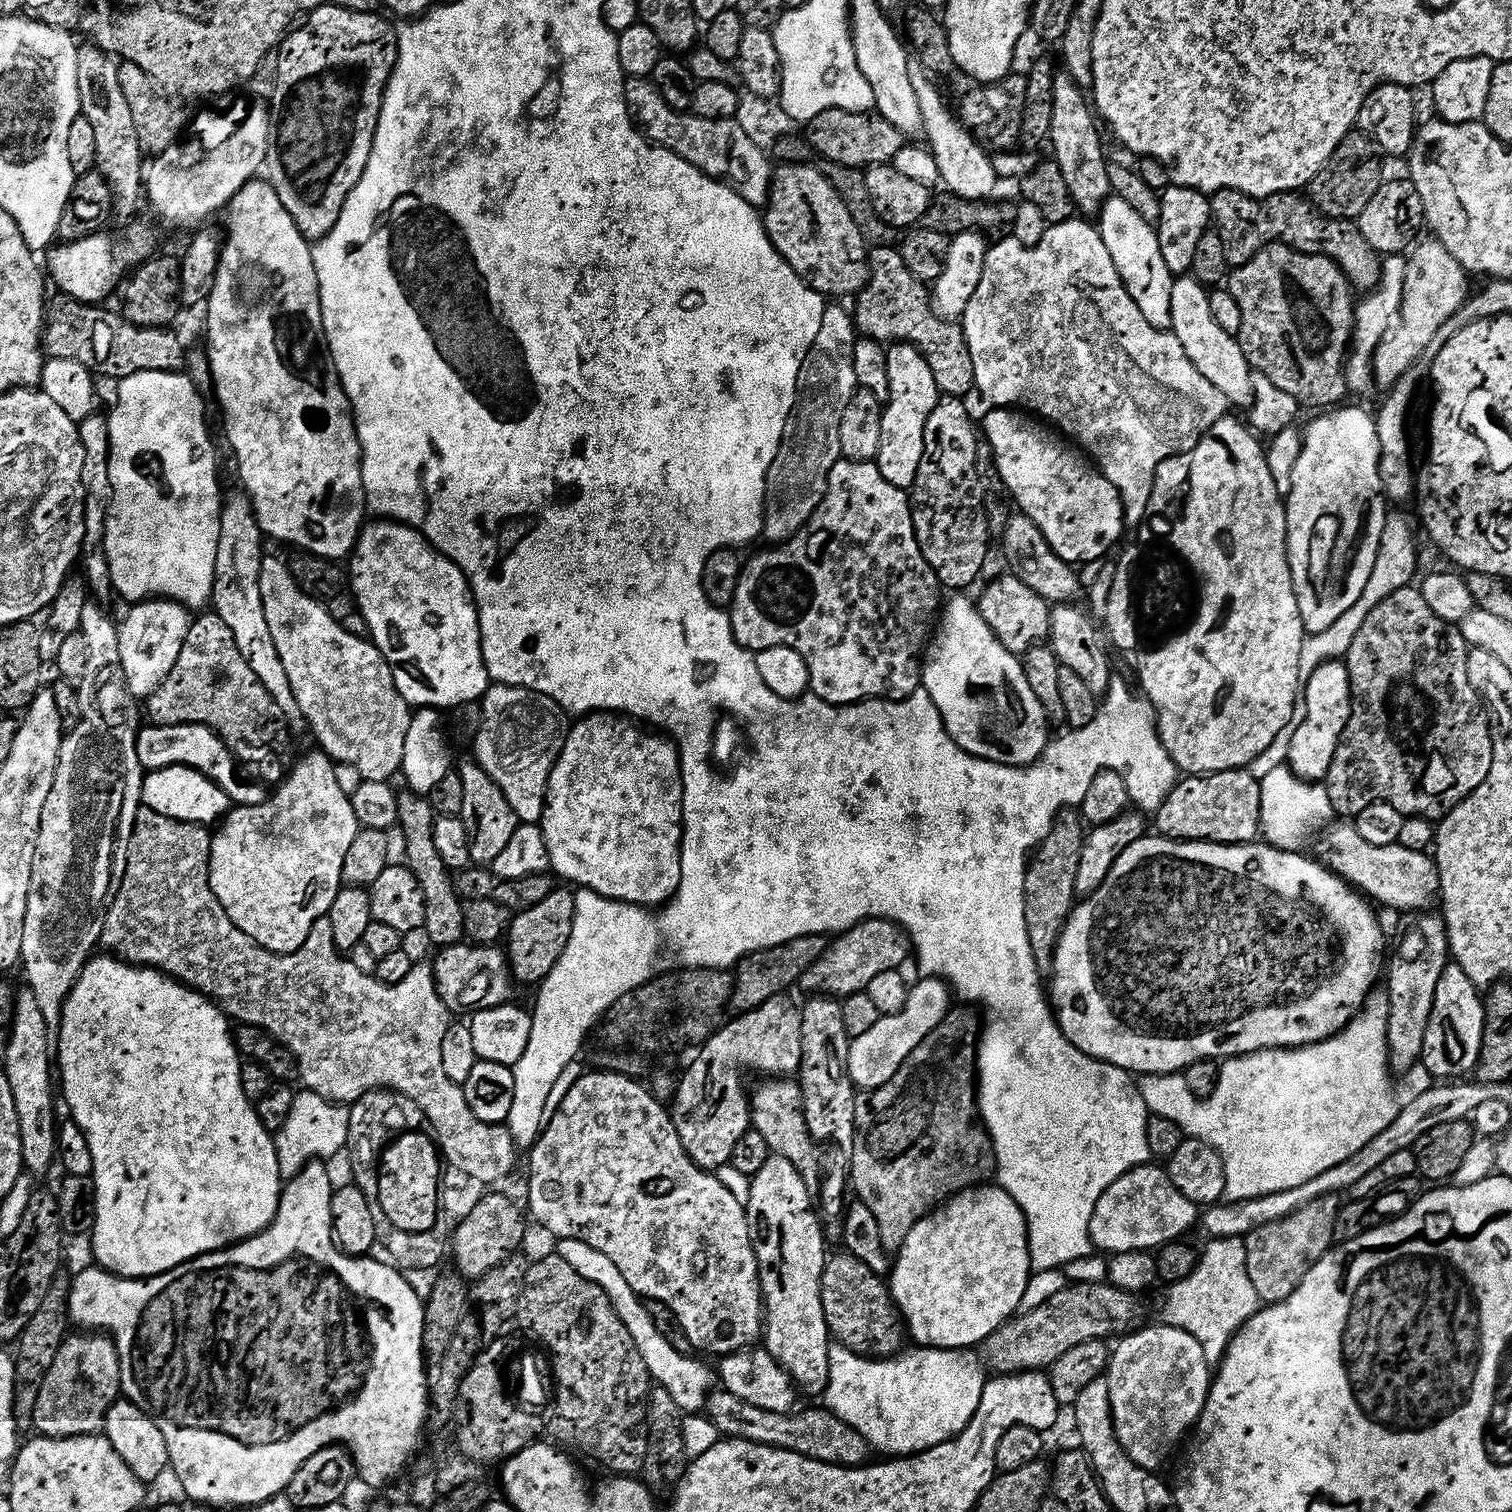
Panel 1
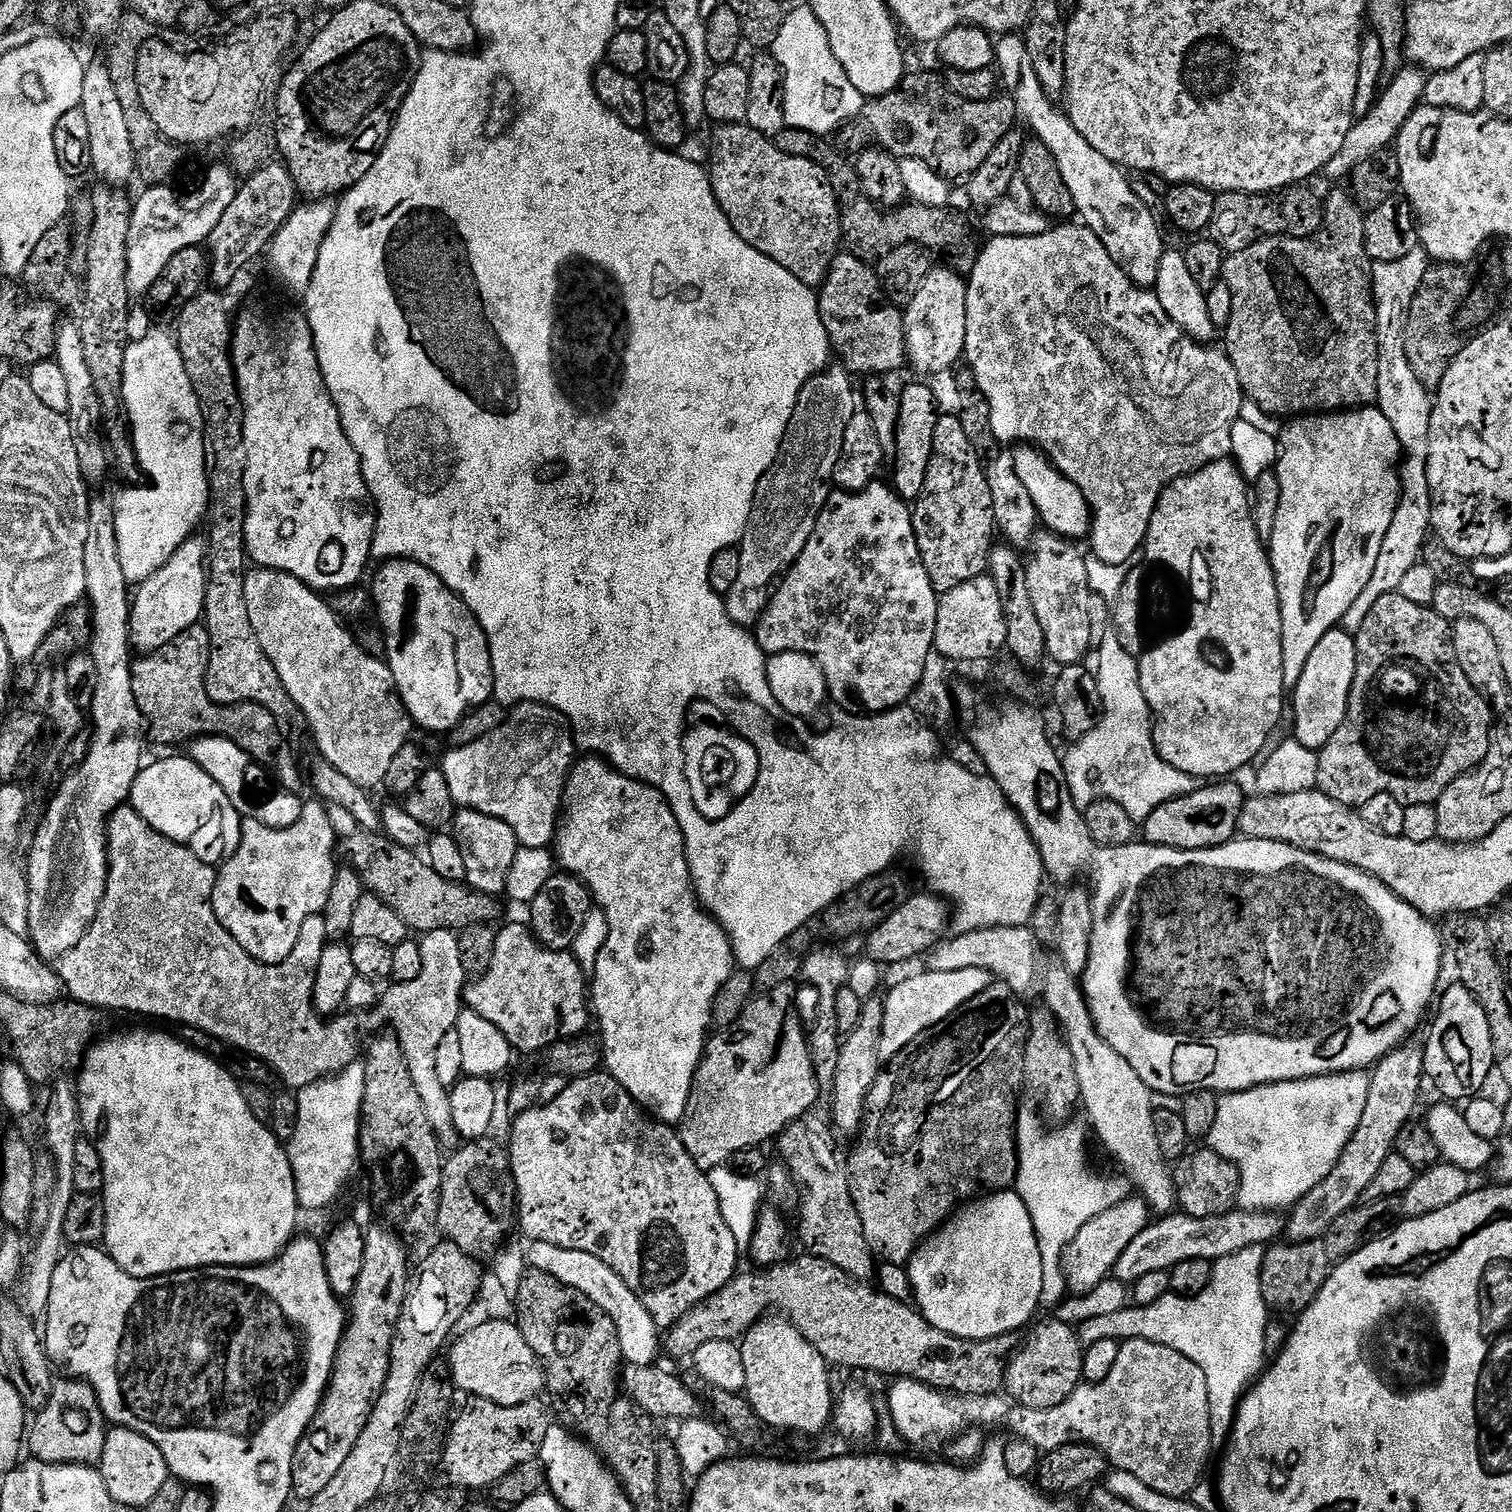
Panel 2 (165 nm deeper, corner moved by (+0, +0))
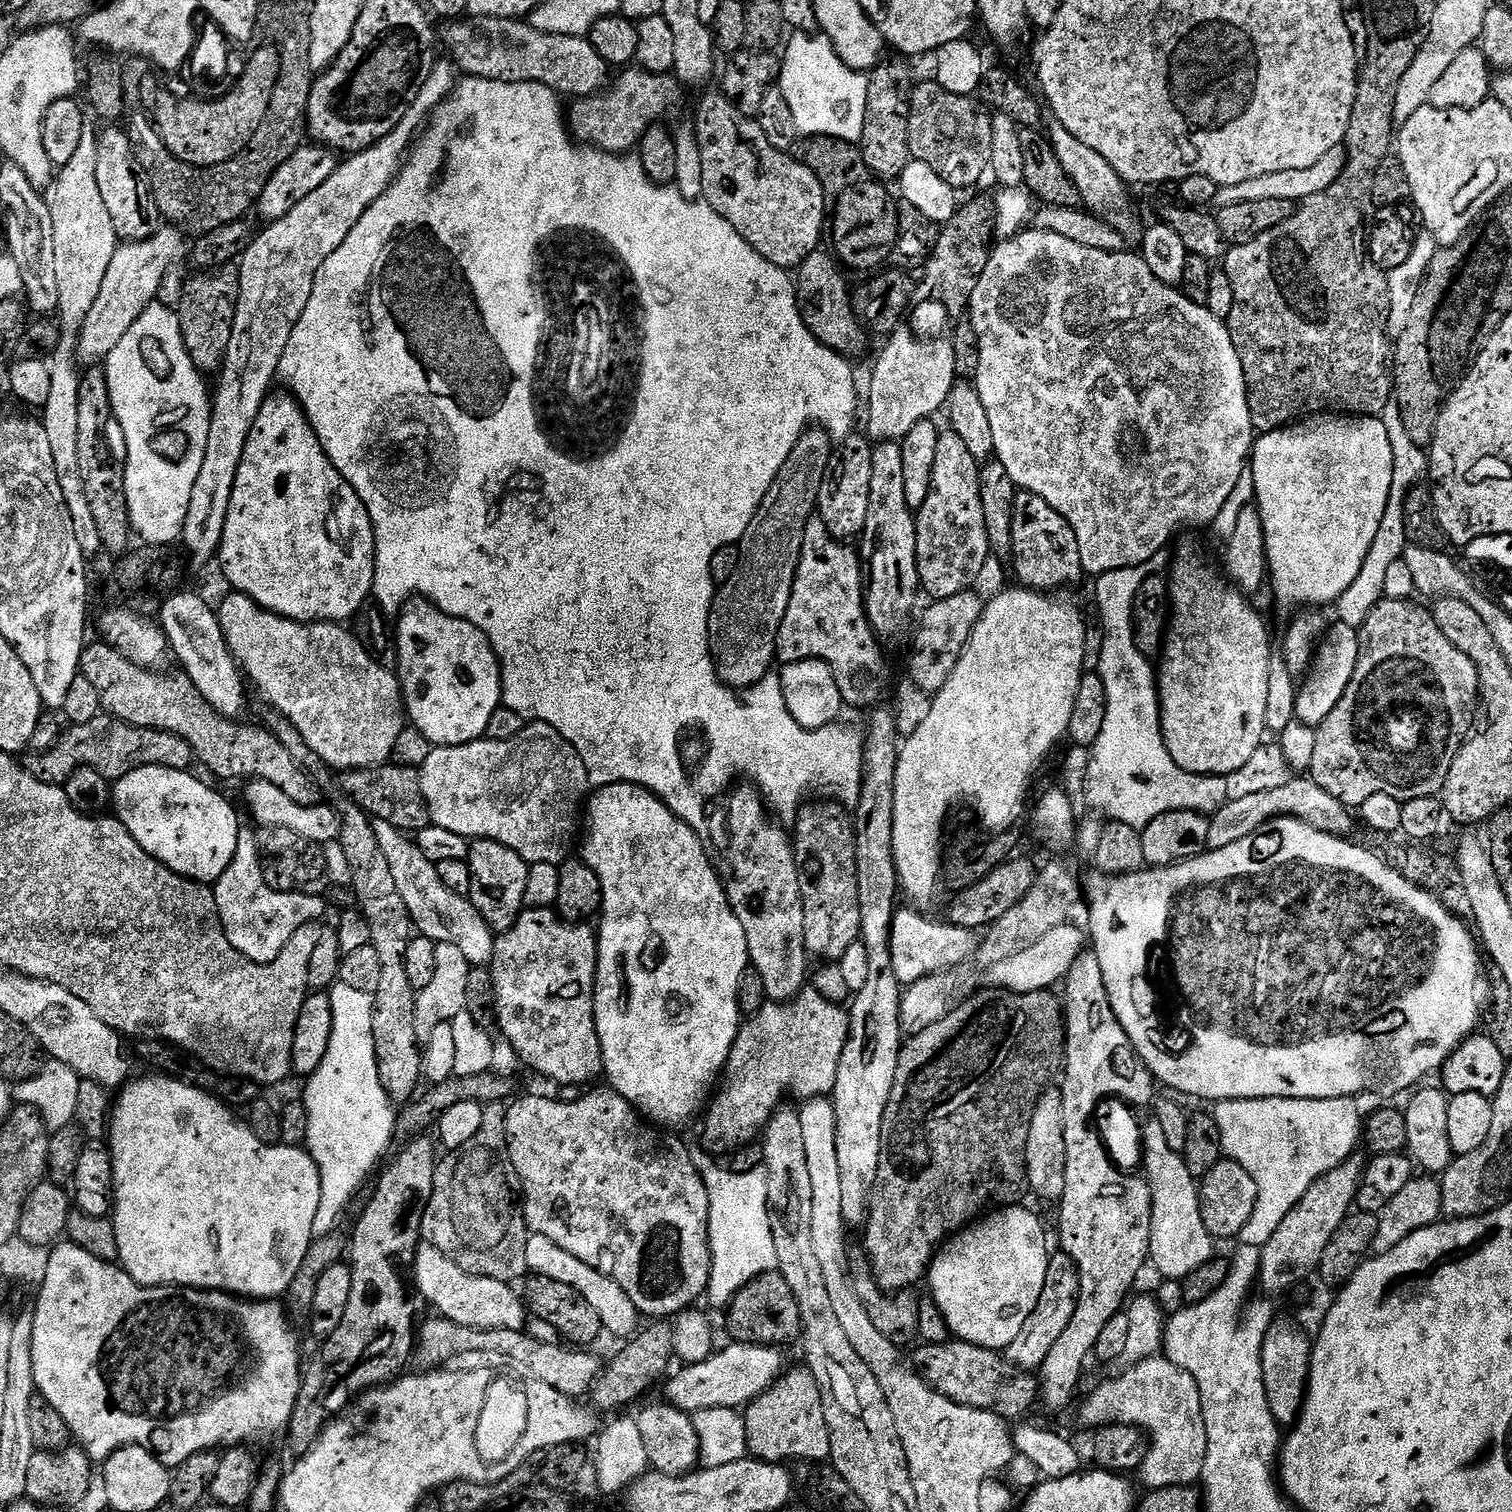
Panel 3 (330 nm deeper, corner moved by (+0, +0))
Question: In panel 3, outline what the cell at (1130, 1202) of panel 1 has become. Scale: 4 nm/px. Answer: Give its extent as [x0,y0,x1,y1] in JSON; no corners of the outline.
[1006,1250,1080,1370]

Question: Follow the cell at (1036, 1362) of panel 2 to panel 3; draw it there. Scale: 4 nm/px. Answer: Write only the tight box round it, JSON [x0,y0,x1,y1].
[911,1338,1037,1422]

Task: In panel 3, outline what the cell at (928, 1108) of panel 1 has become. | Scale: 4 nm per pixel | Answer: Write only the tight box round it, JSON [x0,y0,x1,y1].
[862,987,1066,1293]

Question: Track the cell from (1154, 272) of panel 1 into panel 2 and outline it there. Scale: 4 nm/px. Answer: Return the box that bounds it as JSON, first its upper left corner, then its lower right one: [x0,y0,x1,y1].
[994,35,1166,289]

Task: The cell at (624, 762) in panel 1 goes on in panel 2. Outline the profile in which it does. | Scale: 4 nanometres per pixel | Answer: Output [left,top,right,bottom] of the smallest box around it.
[554,754,734,1125]

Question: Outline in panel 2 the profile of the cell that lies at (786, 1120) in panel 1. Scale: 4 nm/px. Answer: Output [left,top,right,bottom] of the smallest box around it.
[778,1114,878,1282]

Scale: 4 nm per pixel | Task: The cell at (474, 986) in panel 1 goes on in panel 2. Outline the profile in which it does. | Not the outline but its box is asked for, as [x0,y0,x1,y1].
[462,923,590,1053]

